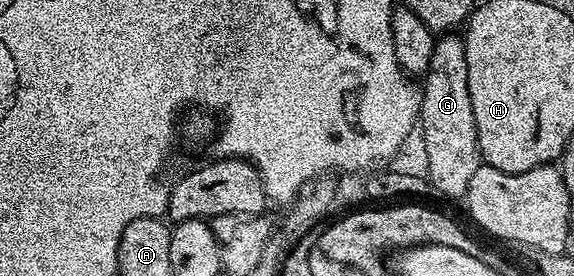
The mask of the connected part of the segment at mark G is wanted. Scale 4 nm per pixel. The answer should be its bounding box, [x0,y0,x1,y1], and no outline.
[421,34,483,197]

